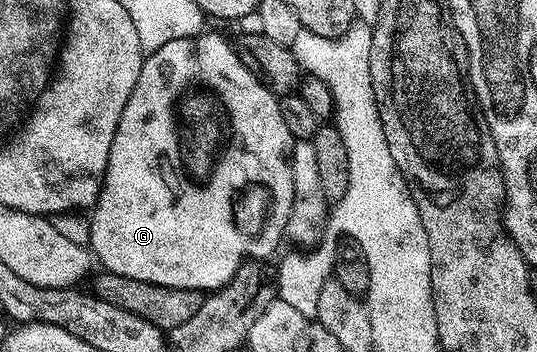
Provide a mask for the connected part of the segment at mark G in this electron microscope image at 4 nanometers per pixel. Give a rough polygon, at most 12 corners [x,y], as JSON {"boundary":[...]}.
{"boundary":[[218,34],[149,51],[107,271],[213,292],[286,238],[296,139]]}

